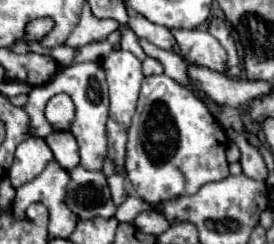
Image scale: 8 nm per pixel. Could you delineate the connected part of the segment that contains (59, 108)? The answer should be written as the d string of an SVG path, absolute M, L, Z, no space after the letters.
M54 95L46 105L46 119L56 127L56 131L66 131L74 119L74 103L68 95Z

